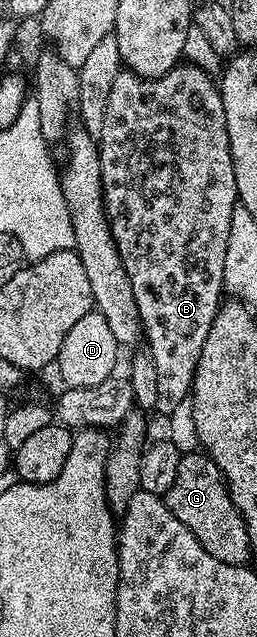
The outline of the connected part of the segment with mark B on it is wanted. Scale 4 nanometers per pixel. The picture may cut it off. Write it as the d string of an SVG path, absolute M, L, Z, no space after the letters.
M173 67L155 79L145 79L136 73L123 70L112 81L112 93L108 97L108 109L104 113L102 132L96 136L98 156L102 162L102 192L106 200L106 218L110 220L110 232L114 238L116 249L122 258L124 269L128 273L128 281L132 285L132 293L136 297L136 305L140 313L140 321L144 328L144 343L155 362L157 374L157 390L159 401L157 410L163 413L175 411L181 403L191 398L194 389L194 374L200 361L200 353L204 349L204 341L208 341L208 329L212 329L212 321L216 321L218 309L224 302L224 253L228 253L228 229L232 229L232 213L239 206L238 190L236 189L236 173L232 161L232 149L228 141L228 129L224 117L224 101L219 84L206 71L198 67Z

